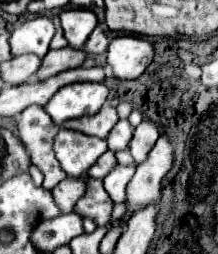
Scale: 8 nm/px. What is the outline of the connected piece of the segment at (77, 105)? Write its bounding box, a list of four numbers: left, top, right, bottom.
[44,82,108,126]

